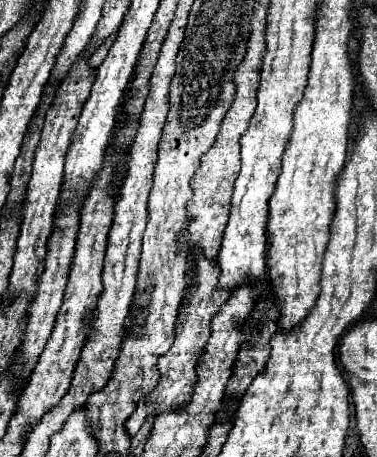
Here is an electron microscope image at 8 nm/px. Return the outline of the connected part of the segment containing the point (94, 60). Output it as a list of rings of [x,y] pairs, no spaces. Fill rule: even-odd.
[[[111,34],[111,36],[95,50],[95,54],[89,58],[89,64],[91,64],[91,66],[99,66],[99,64],[105,60],[105,56],[107,56],[107,52],[109,52],[109,48],[111,48],[113,42],[115,42],[115,34]]]

